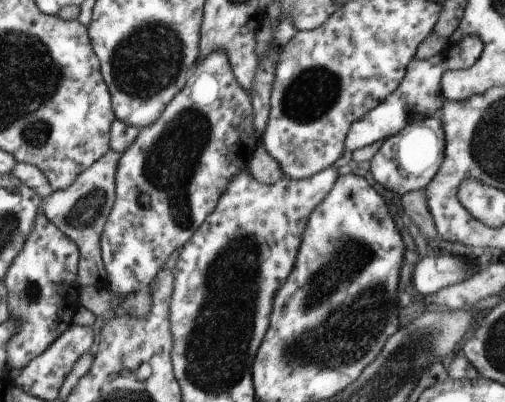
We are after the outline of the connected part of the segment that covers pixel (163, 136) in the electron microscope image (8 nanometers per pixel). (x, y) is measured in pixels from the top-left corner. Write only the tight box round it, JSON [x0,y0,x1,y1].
[100,52,260,294]

